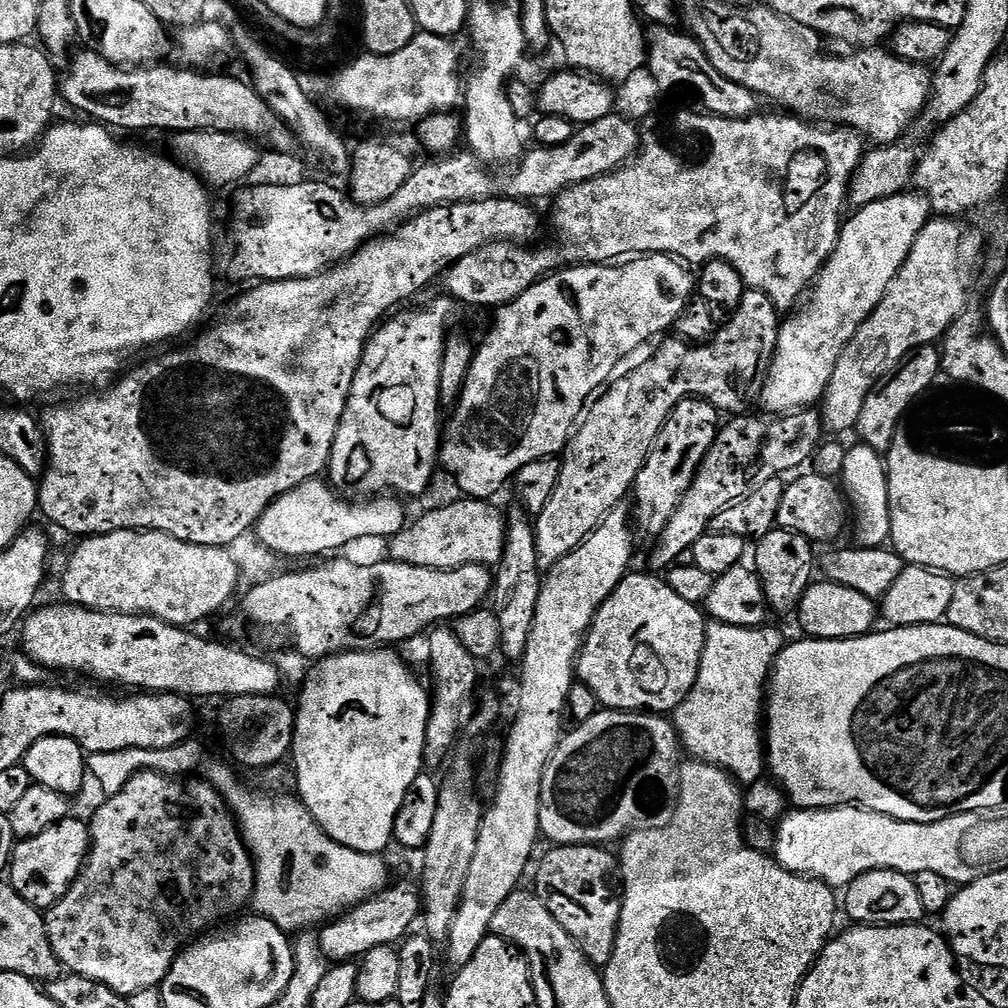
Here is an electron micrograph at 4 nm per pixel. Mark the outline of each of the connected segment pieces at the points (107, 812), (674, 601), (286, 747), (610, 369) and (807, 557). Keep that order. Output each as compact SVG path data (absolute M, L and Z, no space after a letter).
M143 771L134 774L134 778L130 778L130 782L126 782L126 786L122 786L122 790L118 790L118 794L107 797L103 802L105 804L93 814L92 820L90 819L92 848L88 852L88 861L80 871L80 877L74 881L67 894L55 906L47 909L48 937L61 965L71 975L85 976L94 982L110 986L110 990L114 990L120 996L135 998L139 992L151 993L153 990L159 989L170 966L184 951L189 941L207 933L211 929L208 928L211 924L216 924L219 920L226 919L227 916L235 917L240 914L235 914L235 912L240 912L247 904L249 907L253 903L256 894L256 866L231 808L217 788L213 788L207 779L173 778L163 776L160 772Z
M656 574L625 576L614 594L602 602L594 622L588 627L588 636L576 661L579 683L587 684L596 696L597 705L621 712L651 712L672 714L691 692L702 662L706 616L697 605L678 598L670 590L667 579Z
M279 695L271 696L233 696L223 701L224 709L220 712L220 732L224 735L224 744L232 751L232 756L248 768L266 768L287 757L292 751L292 739L296 729L296 708L286 701L279 700Z
M644 254L641 255L639 258L632 258L629 259L627 262L620 262L620 263L606 263L606 264L581 264L579 266L565 266L547 276L544 279L540 280L537 284L532 284L528 289L526 289L520 297L516 300L510 301L508 304L501 304L499 308L495 309L494 316L496 316L496 321L492 324L492 329L488 332L488 337L485 338L484 341L481 342L480 348L479 344L478 347L475 349L474 355L472 357L472 365L470 366L470 370L466 374L466 382L464 383L464 389L460 392L460 399L456 401L454 407L451 409L452 417L447 417L446 423L443 425L442 428L442 443L440 446L440 450L438 453L438 460L441 465L444 464L446 467L449 468L450 471L456 475L456 484L458 487L461 488L463 495L465 497L474 499L474 500L486 500L491 501L493 499L492 495L495 494L496 491L499 490L500 487L503 486L504 483L511 481L513 477L515 477L516 473L522 470L522 466L530 466L530 462L538 462L539 460L547 460L549 458L556 458L563 453L564 449L568 446L568 441L572 438L572 433L574 429L577 427L578 421L583 417L586 411L586 405L607 385L610 377L615 373L616 369L620 366L620 361L624 359L625 356L629 356L631 352L636 351L638 348L643 348L649 342L648 339L651 336L659 337L661 334L659 332L664 332L667 330L675 329L676 320L682 314L682 310L686 310L686 306L691 302L694 298L694 293L697 291L698 284L697 281L694 279L693 273L692 276L690 273L687 272L689 269L685 267L681 261L670 257L670 256L658 256L655 254Z
M775 527L755 541L756 564L754 571L760 577L764 593L768 596L771 611L780 616L787 612L795 613L800 607L800 599L804 591L814 582L812 571L817 571L818 556L812 553L813 541L800 532L792 532L788 528Z

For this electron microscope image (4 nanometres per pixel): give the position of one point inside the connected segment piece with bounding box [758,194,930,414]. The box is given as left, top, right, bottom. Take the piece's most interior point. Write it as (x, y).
(873, 243)

